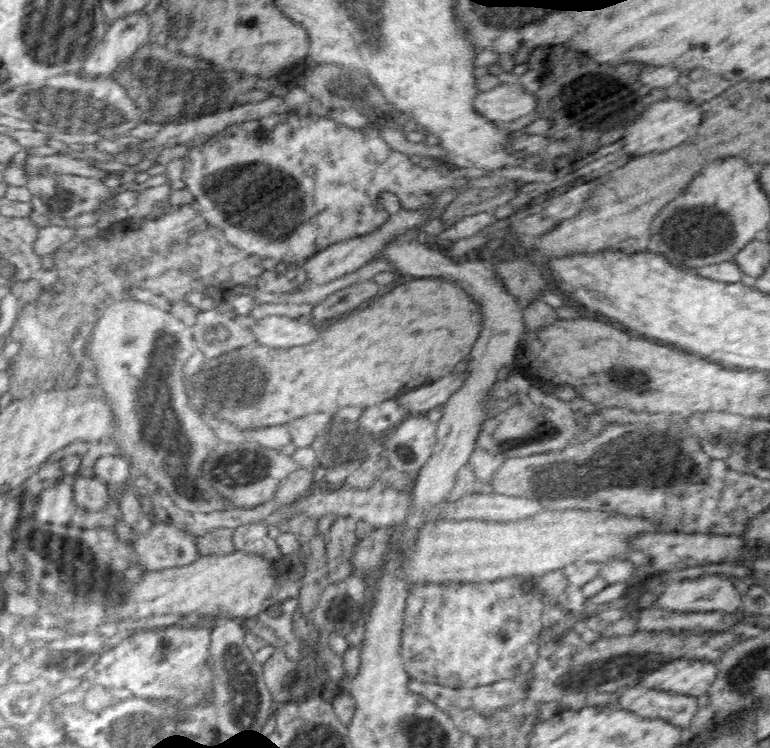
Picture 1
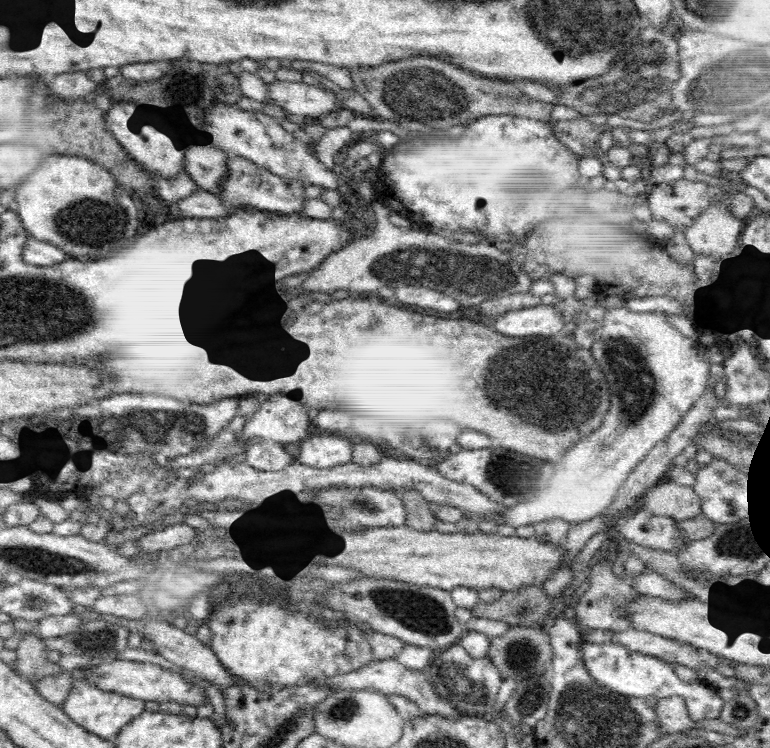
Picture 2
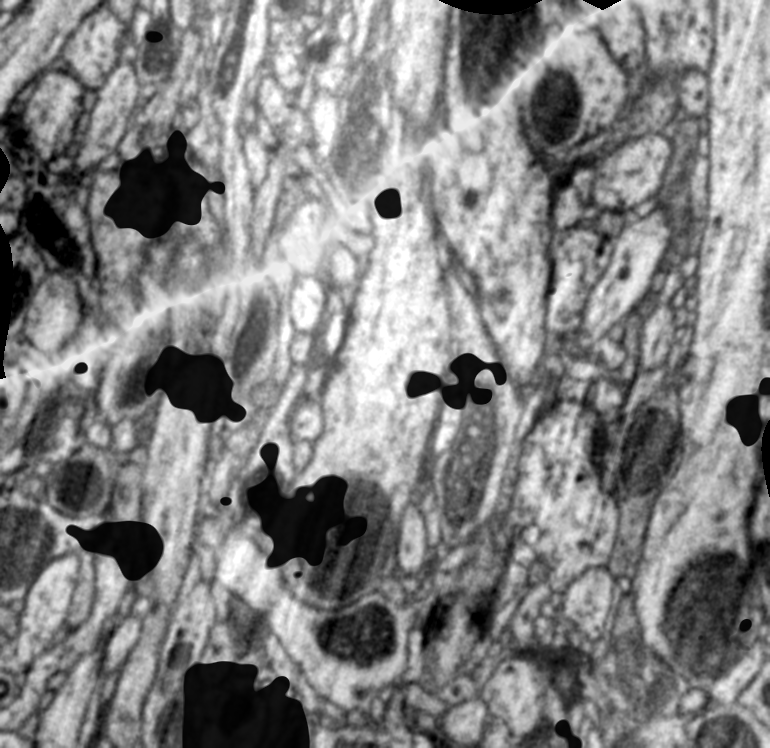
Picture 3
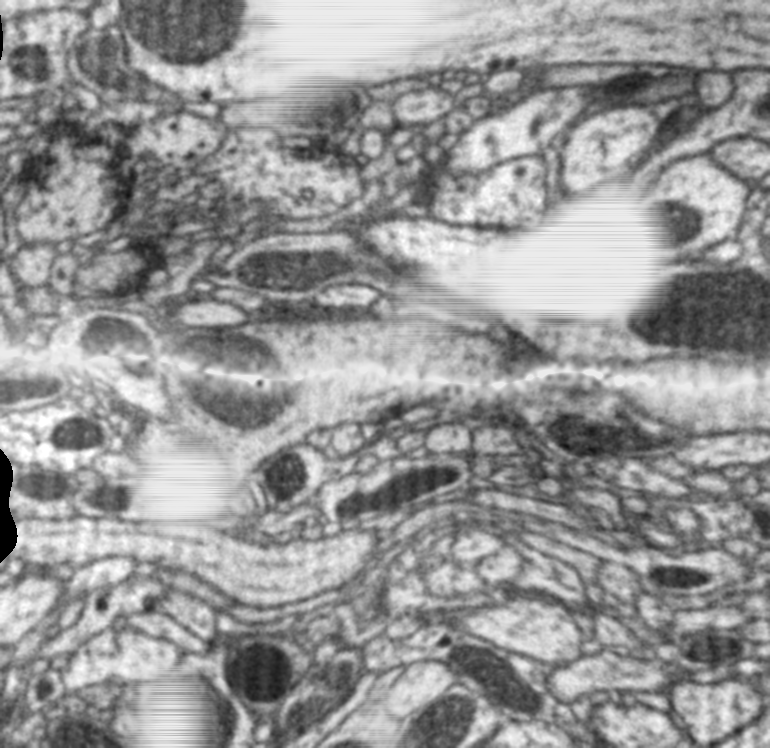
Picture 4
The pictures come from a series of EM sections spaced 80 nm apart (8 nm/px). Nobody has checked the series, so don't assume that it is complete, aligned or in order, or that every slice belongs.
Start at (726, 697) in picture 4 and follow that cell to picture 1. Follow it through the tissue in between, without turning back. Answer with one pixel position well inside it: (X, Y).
(679, 709)

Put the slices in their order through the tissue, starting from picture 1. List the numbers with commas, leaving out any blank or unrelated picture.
1, 2, 3, 4

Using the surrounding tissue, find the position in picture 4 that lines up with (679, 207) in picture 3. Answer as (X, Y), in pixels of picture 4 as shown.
(574, 89)

